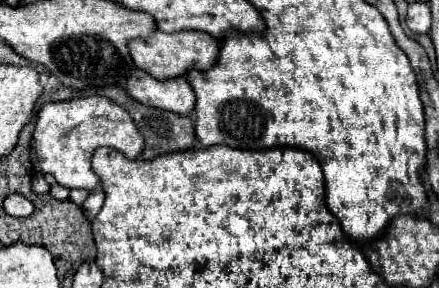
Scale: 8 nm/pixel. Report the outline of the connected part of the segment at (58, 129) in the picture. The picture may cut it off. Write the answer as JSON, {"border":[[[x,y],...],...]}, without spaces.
{"border":[[[104,96],[74,98],[66,102],[48,102],[36,114],[36,130],[32,134],[32,164],[42,174],[52,174],[60,186],[94,190],[98,176],[90,168],[96,148],[108,146],[128,158],[136,158],[144,148],[144,138],[136,130],[130,114]]]}

